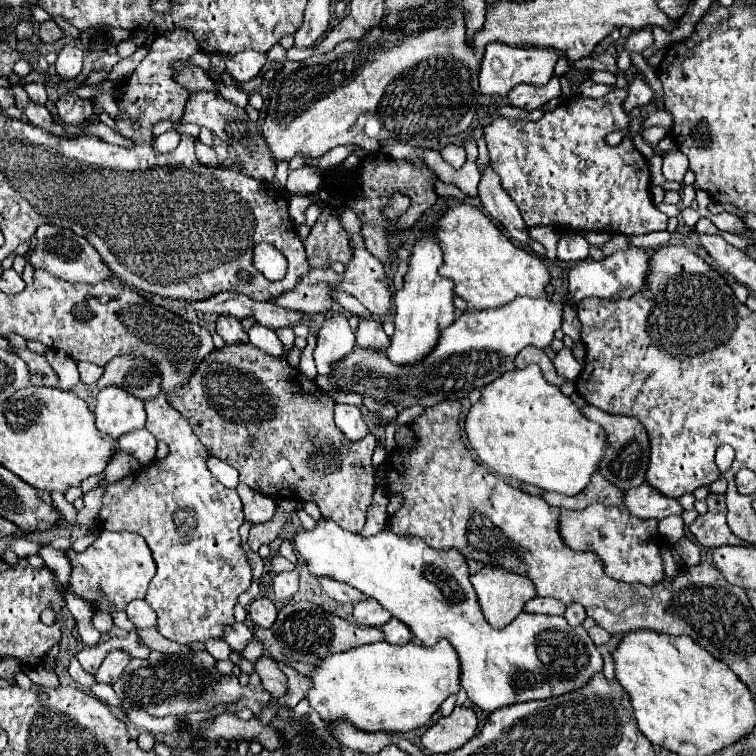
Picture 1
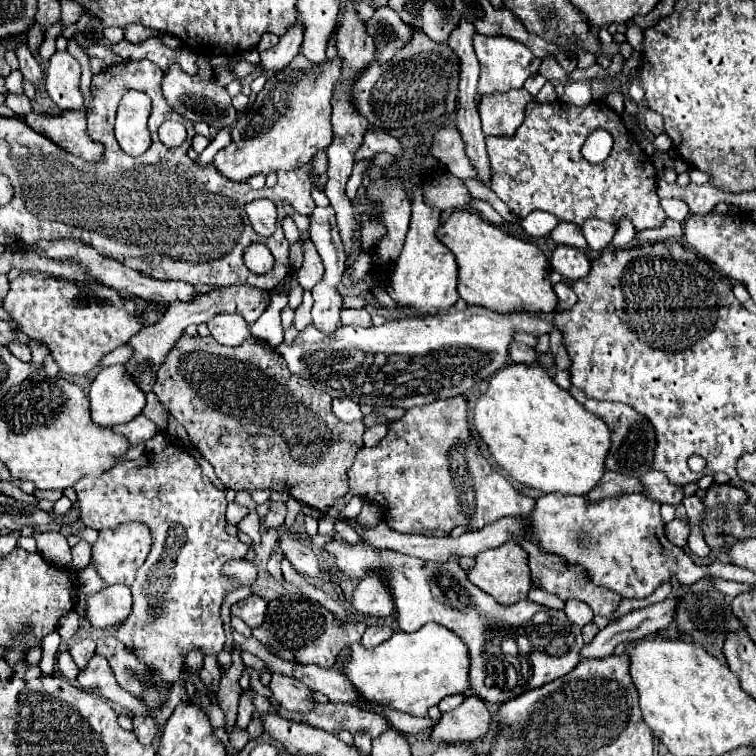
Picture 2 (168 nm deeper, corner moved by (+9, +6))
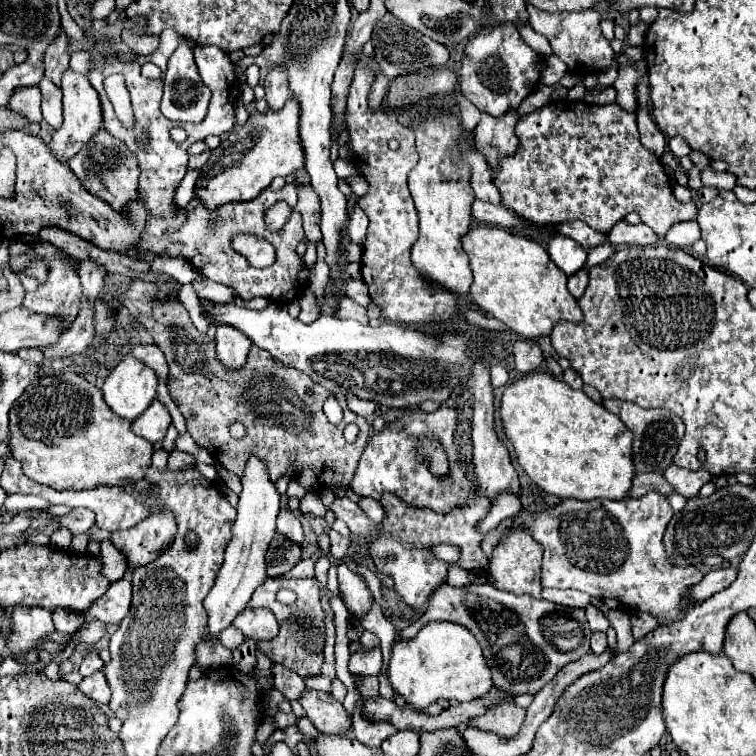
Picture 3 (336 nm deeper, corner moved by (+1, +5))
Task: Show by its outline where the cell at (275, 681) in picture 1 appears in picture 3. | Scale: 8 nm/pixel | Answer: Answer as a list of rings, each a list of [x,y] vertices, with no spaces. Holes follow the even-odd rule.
[[[306,689],[298,701],[320,733],[348,733],[352,727],[352,719],[344,711],[342,703],[338,703],[330,693]]]

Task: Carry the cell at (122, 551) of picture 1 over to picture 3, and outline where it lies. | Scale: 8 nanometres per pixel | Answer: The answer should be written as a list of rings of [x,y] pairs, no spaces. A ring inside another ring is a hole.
[[[154,513],[126,531],[114,531],[110,541],[118,547],[130,569],[138,569],[154,561],[174,539],[176,521],[172,513]]]

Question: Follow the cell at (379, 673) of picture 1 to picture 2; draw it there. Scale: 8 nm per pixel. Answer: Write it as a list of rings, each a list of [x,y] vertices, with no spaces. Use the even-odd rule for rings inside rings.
[[[434,622],[424,624],[418,632],[406,634],[406,632],[394,632],[390,640],[376,648],[364,648],[362,644],[352,644],[350,646],[350,658],[346,664],[340,668],[348,680],[358,688],[358,692],[374,704],[388,706],[412,716],[426,716],[430,706],[436,706],[442,698],[450,694],[464,694],[470,688],[468,682],[468,666],[470,666],[470,656],[468,648],[462,642],[462,638],[454,632],[450,632],[444,626],[438,626]]]

